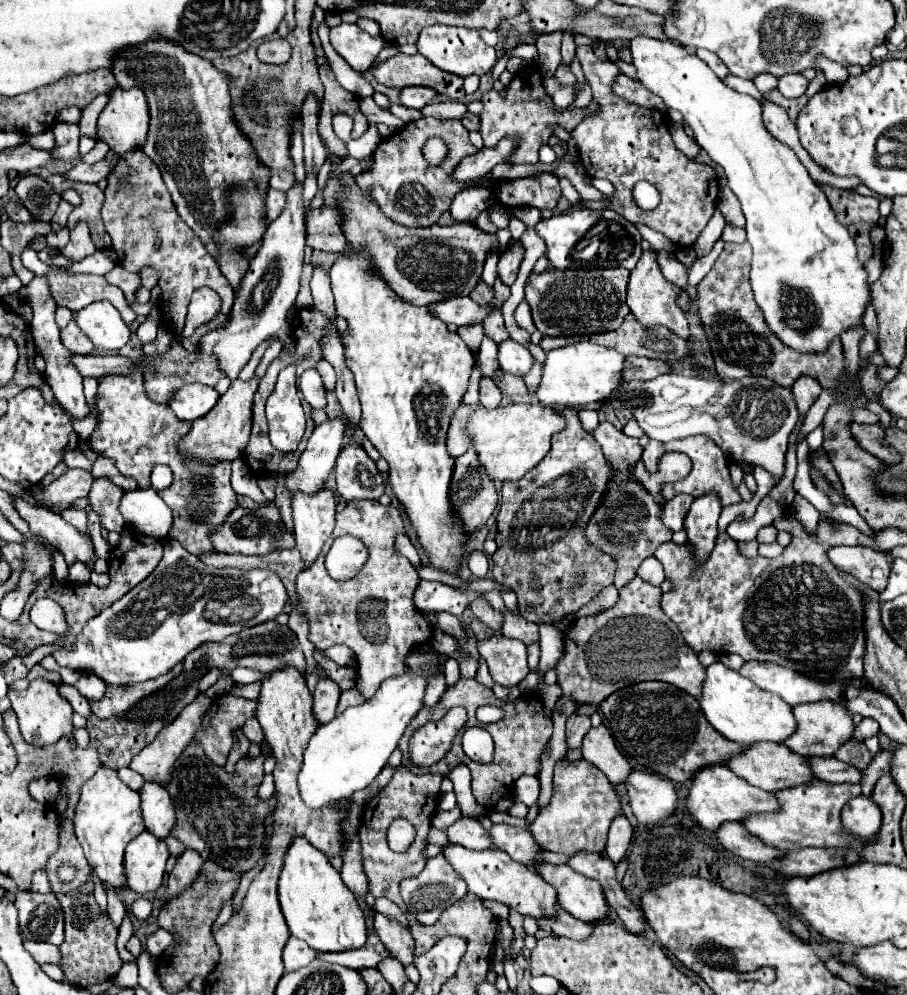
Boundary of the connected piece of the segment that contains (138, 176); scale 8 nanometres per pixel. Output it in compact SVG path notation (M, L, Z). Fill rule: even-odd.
M141 150L123 154L121 164L107 178L105 202L103 202L104 226L113 240L113 250L119 256L119 264L125 270L139 272L145 264L159 272L163 318L177 330L183 330L187 304L193 290L201 286L211 286L223 300L223 312L217 316L223 324L229 320L235 292L229 288L225 276L217 268L213 256L209 256L203 242L193 234L193 230L179 218L175 204L161 180L159 168ZM155 240L161 240L161 248L155 248Z

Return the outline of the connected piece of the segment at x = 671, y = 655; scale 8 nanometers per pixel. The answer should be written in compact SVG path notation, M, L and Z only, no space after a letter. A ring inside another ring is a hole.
M635 576L621 592L619 602L599 614L575 620L565 634L565 656L555 666L563 698L553 712L553 736L541 756L541 774L553 776L553 768L565 758L565 720L575 712L577 704L599 704L605 696L643 680L661 680L673 684L699 698L705 682L705 666L697 654L685 644L679 628L661 610L661 588ZM593 638L593 648L587 648Z

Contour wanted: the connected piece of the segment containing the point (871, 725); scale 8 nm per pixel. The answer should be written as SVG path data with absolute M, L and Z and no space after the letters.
M863 718L863 732L857 734L855 732L855 740L865 740L867 736L873 736L879 732L879 724L873 718Z

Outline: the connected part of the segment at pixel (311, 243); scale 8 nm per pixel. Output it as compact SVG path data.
M307 208L305 214L305 238L307 246L323 252L343 252L347 246L345 234L337 224L341 212L333 208Z

